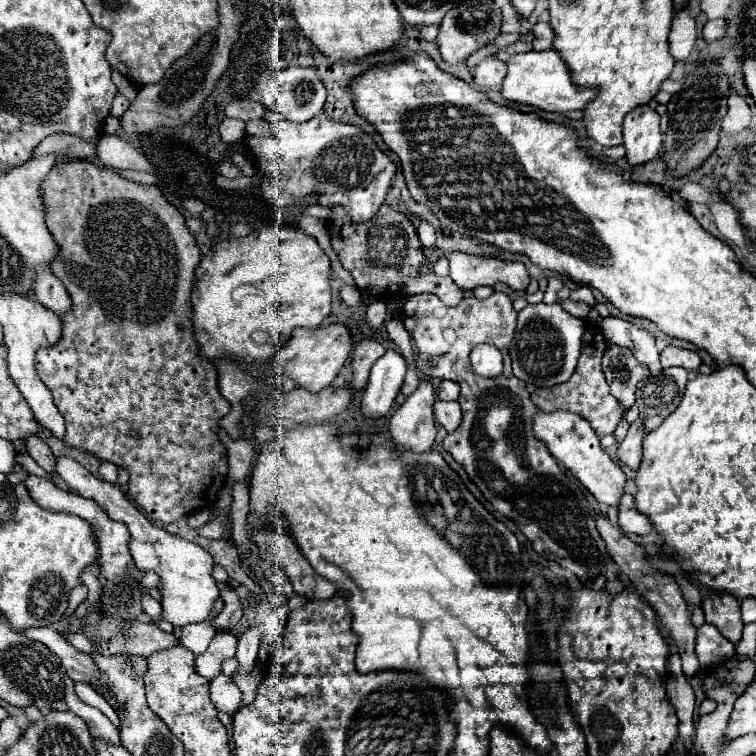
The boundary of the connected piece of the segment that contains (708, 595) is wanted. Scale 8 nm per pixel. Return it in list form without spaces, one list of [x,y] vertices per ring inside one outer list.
[[[707,589],[701,607],[705,611],[705,621],[709,625],[715,625],[721,631],[721,635],[725,635],[729,641],[733,643],[739,641],[743,631],[743,621],[737,597]]]

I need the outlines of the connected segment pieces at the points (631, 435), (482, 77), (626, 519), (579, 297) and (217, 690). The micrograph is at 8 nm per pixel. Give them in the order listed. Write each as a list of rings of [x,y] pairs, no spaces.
[[[633,421],[629,427],[629,433],[625,435],[625,439],[619,443],[617,449],[617,457],[631,469],[637,469],[641,465],[643,459],[643,449],[641,449],[641,441],[645,437],[647,429],[643,425],[643,421]]]
[[[491,57],[475,67],[473,77],[475,77],[475,83],[481,87],[499,89],[503,79],[505,79],[505,73],[507,73],[507,63],[499,61],[497,57]]]
[[[623,495],[621,505],[619,505],[619,527],[623,533],[635,533],[635,535],[647,535],[653,525],[645,513],[637,513],[635,507],[635,497],[633,495]]]
[[[579,287],[579,289],[571,291],[569,299],[571,299],[571,301],[583,301],[583,303],[587,303],[587,305],[595,305],[595,297],[591,295],[591,289],[589,289],[589,287]]]
[[[217,675],[211,681],[211,701],[223,713],[235,713],[241,707],[241,689],[235,685],[233,677]]]

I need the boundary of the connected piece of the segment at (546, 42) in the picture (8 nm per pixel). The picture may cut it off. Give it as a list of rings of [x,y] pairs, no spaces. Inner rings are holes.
[[[537,23],[533,27],[533,35],[535,35],[535,41],[533,41],[535,51],[547,51],[553,47],[555,33],[553,33],[553,27],[549,23]]]

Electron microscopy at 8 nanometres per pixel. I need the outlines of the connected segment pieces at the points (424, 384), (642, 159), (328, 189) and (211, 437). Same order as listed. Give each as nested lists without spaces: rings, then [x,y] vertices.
[[[421,379],[417,391],[395,411],[389,423],[389,433],[399,447],[425,451],[433,445],[437,433],[433,415],[435,397],[435,385],[429,379]]]
[[[651,107],[633,109],[623,121],[623,145],[631,165],[647,163],[659,155],[661,149],[659,113]]]
[[[323,111],[307,123],[249,121],[247,143],[259,163],[259,172],[264,174],[262,195],[279,207],[291,207],[299,205],[305,195],[319,193],[321,205],[343,205],[353,225],[369,221],[379,211],[395,175],[395,163],[363,129],[331,121]]]
[[[63,161],[55,165],[41,183],[41,199],[45,205],[45,223],[51,231],[59,253],[49,263],[49,269],[57,279],[63,281],[73,307],[61,315],[61,339],[53,347],[41,347],[37,349],[37,373],[43,379],[43,383],[53,393],[53,401],[57,409],[61,411],[67,433],[63,443],[67,447],[75,447],[81,451],[87,451],[95,455],[101,461],[109,461],[115,465],[121,465],[129,471],[129,499],[139,507],[143,515],[147,515],[151,521],[159,521],[163,525],[175,523],[181,517],[187,517],[199,509],[211,509],[217,501],[219,491],[225,485],[229,463],[227,463],[227,447],[221,443],[217,429],[219,421],[231,411],[231,403],[221,397],[217,389],[217,369],[213,361],[201,357],[199,345],[193,333],[193,309],[191,309],[191,287],[193,287],[193,273],[199,263],[199,247],[195,243],[193,233],[185,225],[185,217],[179,213],[175,205],[171,205],[163,193],[155,185],[143,185],[129,181],[121,177],[117,171],[111,171],[107,167],[97,167],[91,161]]]

